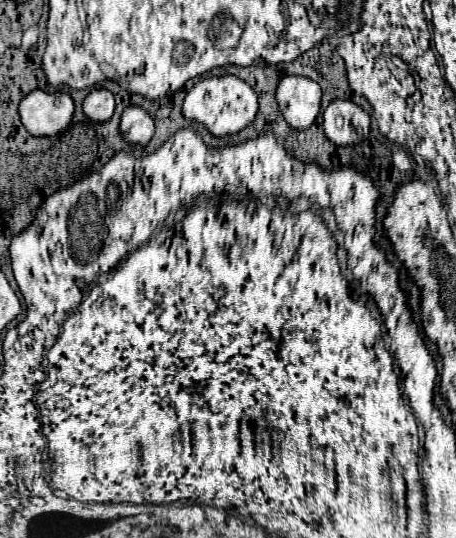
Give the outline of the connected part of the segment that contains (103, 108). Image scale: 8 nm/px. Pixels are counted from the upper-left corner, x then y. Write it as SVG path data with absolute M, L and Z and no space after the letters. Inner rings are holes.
M93 90L83 102L83 112L93 122L107 122L113 116L115 98L109 90Z

